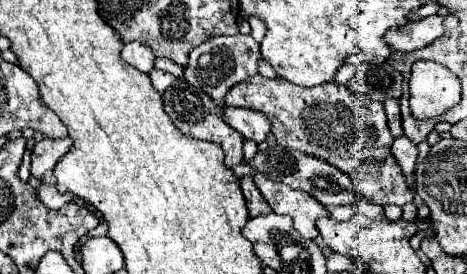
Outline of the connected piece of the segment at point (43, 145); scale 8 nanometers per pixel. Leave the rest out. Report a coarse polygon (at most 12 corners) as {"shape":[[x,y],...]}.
{"shape":[[70,137],[32,149],[32,175],[42,179],[72,149]]}

